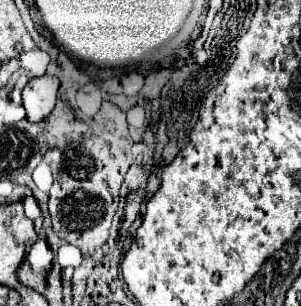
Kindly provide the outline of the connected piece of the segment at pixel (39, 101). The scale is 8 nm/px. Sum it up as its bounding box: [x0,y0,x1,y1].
[23,75,59,123]

